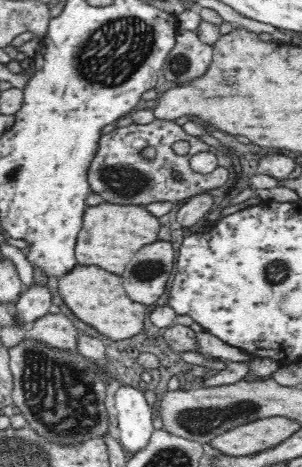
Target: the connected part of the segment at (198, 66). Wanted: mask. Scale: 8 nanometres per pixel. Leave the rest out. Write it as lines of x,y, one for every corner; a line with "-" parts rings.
182,30
161,70
166,81
186,85
207,72
214,55
214,47
199,41
196,31

